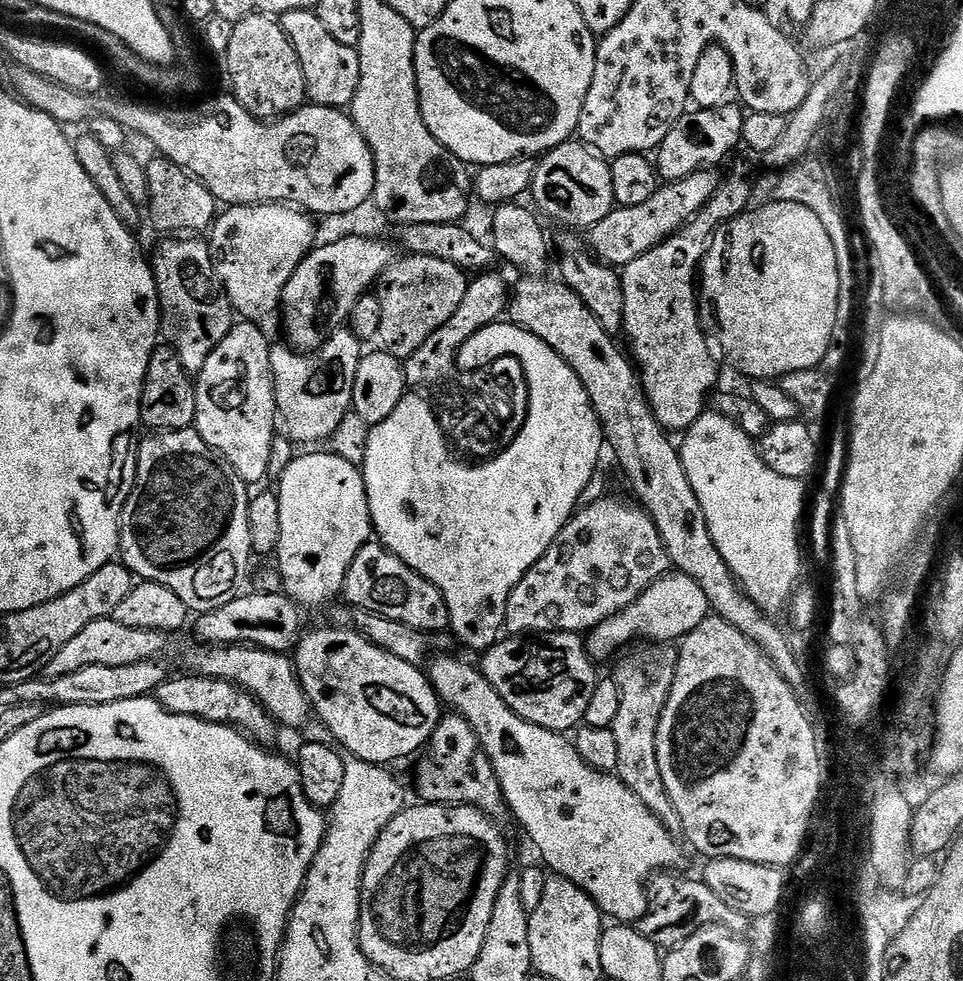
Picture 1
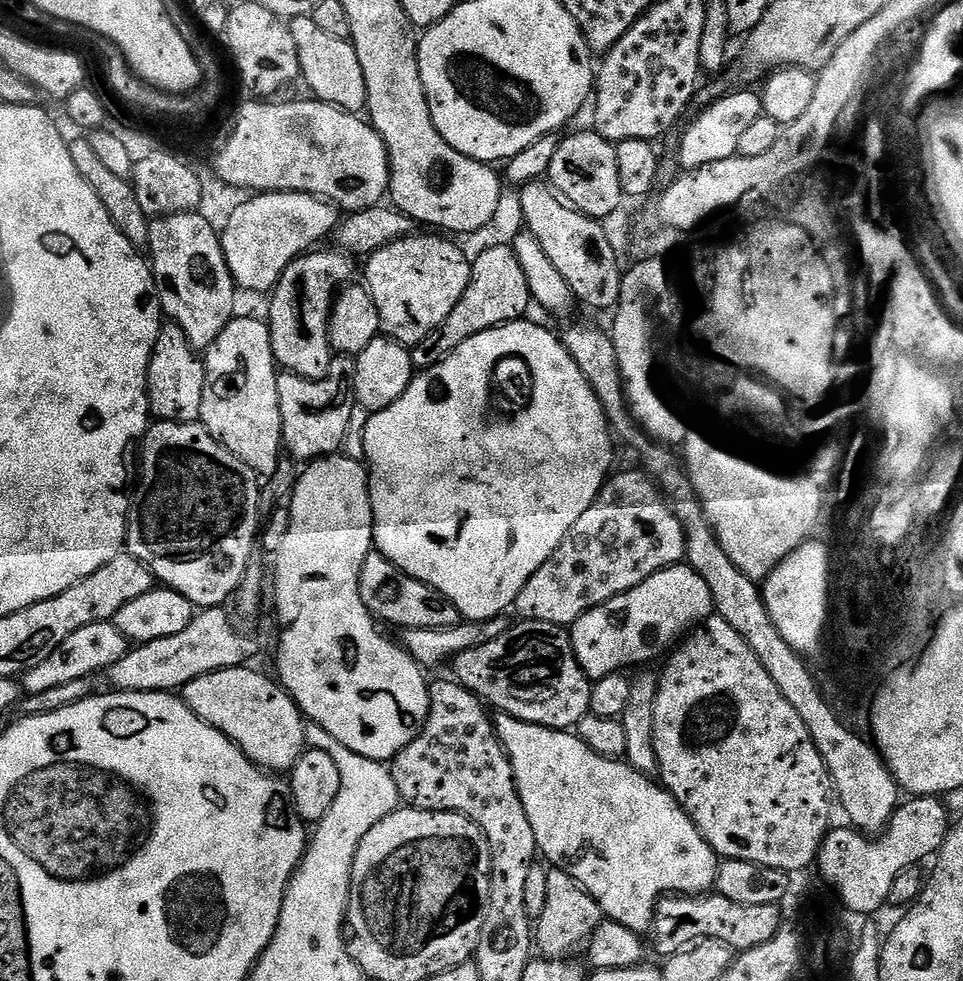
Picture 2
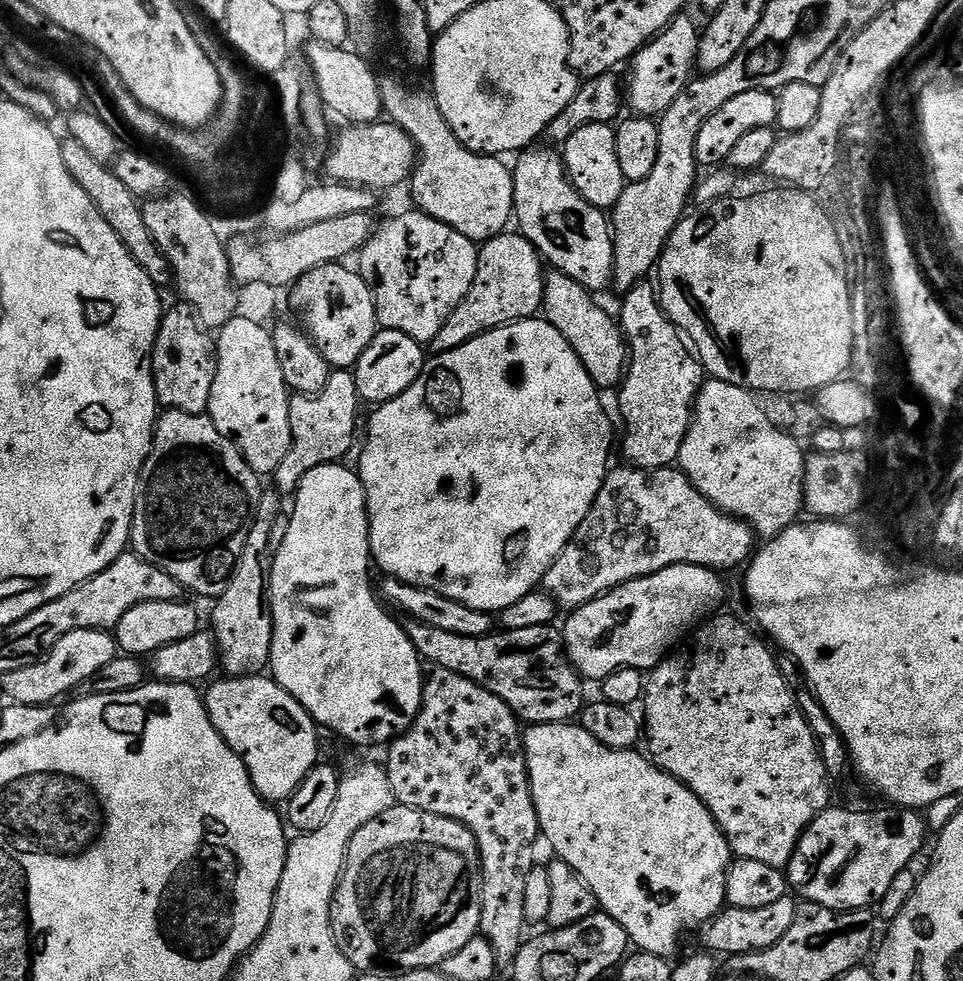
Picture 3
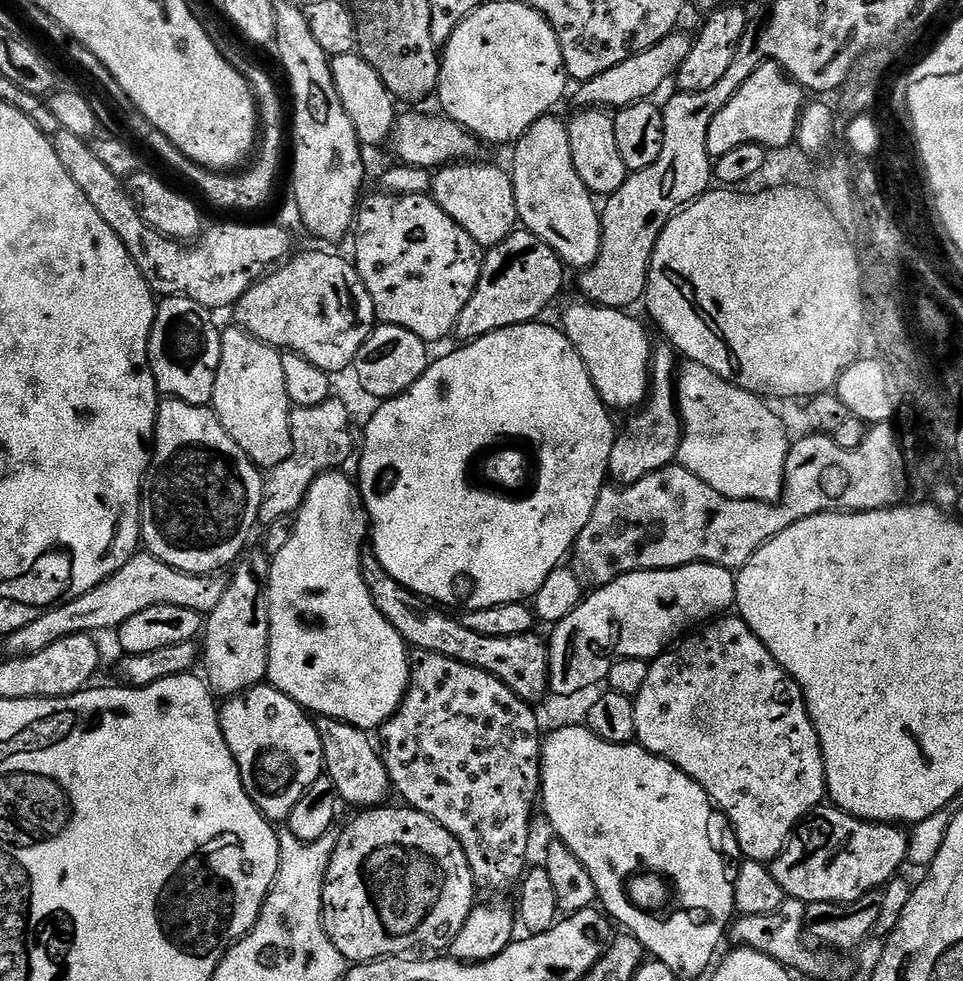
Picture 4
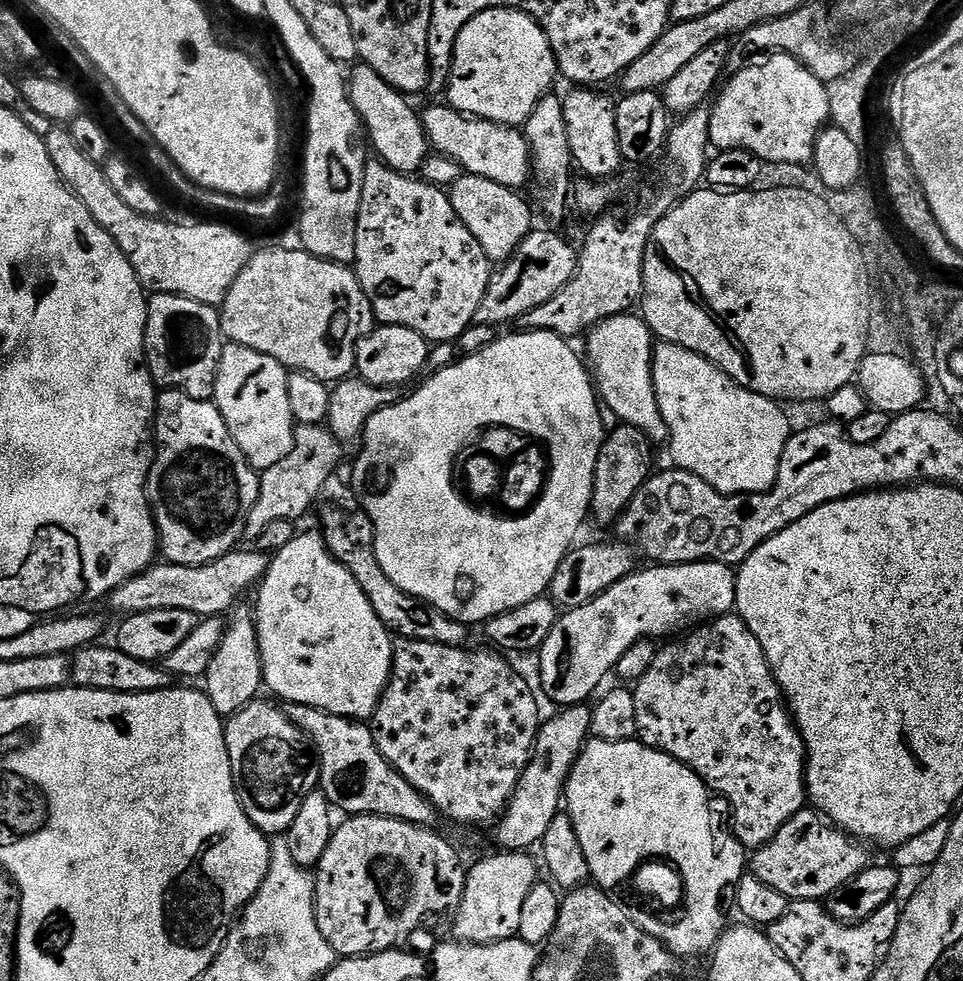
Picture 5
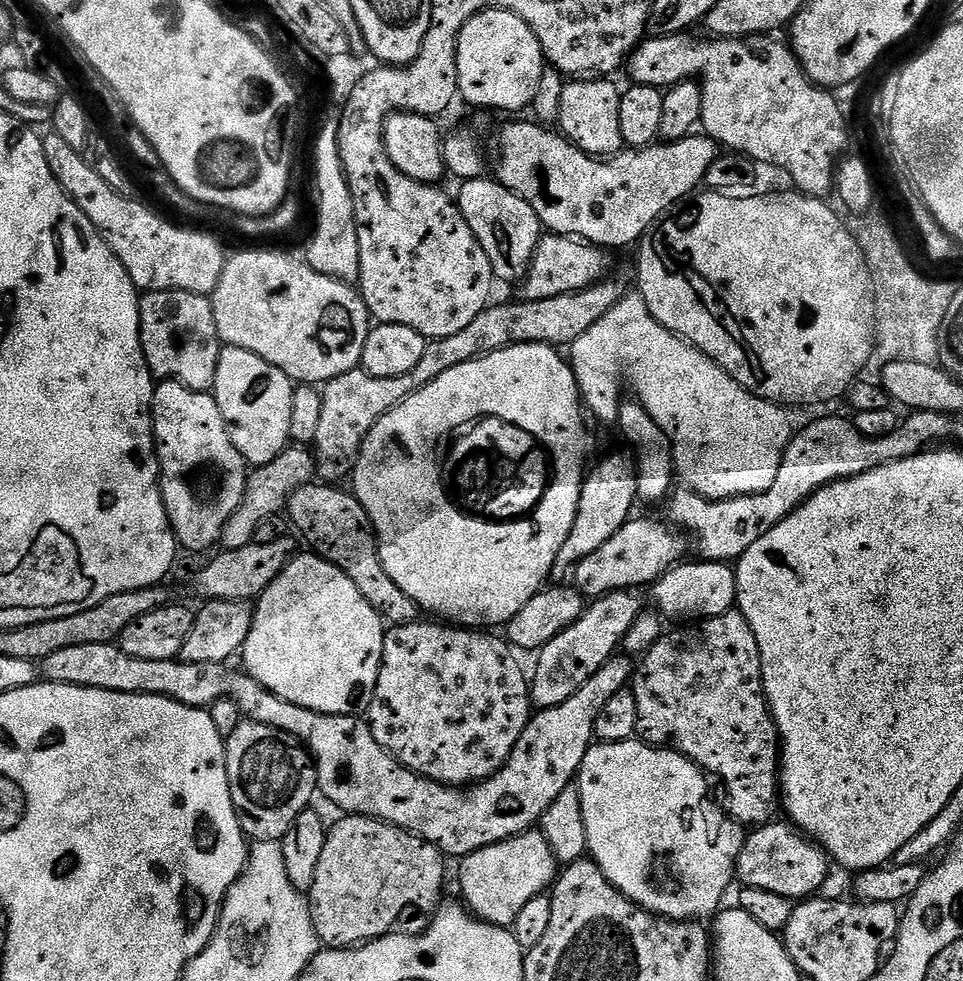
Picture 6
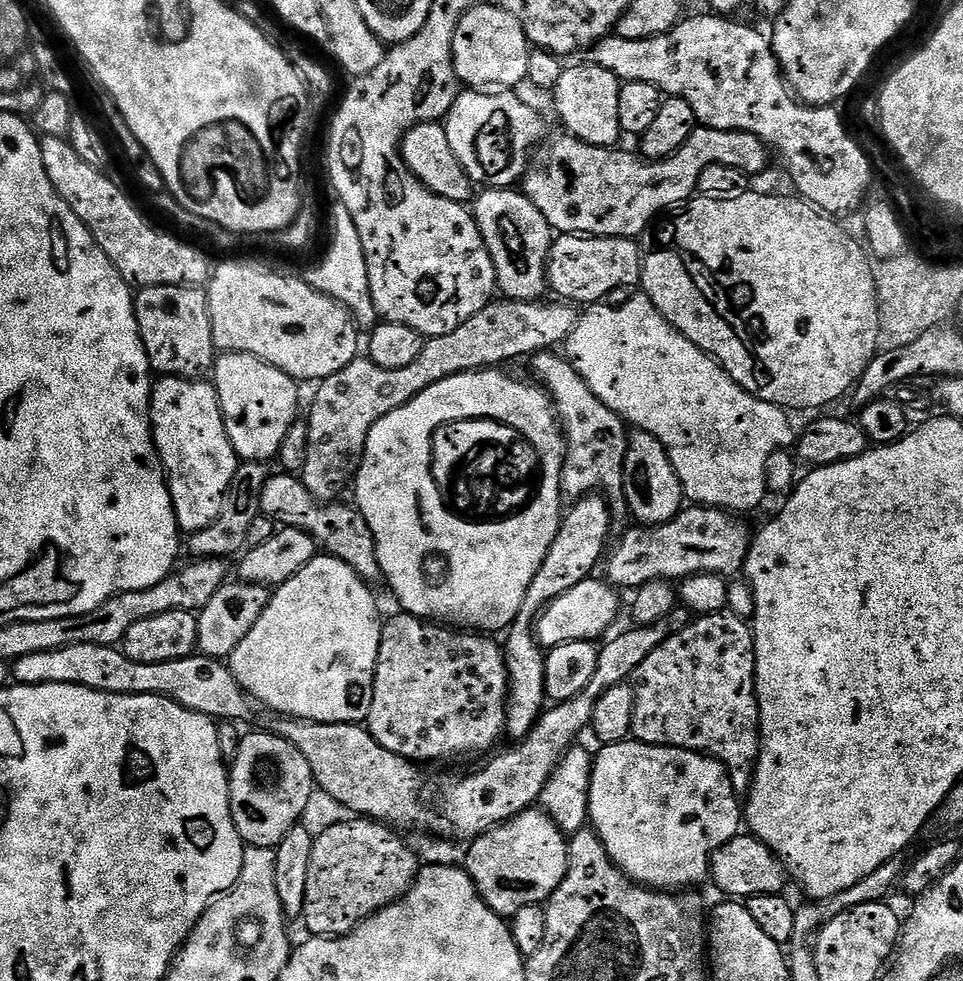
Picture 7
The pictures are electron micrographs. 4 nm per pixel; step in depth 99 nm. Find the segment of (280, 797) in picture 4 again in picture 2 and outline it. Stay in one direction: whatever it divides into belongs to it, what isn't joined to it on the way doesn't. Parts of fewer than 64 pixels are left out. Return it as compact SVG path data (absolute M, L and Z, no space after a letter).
M241 666L239 668L227 668L218 670L214 674L202 674L202 678L194 678L182 689L182 699L188 705L190 711L198 714L214 730L222 735L229 736L260 768L269 774L284 774L300 761L300 756L306 751L304 738L304 725L306 717L300 711L296 701L284 691L283 687L275 679L263 676L260 672L248 668L252 666Z

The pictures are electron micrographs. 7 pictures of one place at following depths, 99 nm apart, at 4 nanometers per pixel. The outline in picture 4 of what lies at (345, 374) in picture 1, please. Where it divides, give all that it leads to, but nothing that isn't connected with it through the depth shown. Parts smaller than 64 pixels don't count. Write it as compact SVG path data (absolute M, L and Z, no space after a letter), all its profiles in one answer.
M339 398L322 402L322 406L293 407L288 417L292 428L292 453L286 462L274 466L264 481L264 497L259 523L267 526L278 518L295 517L310 486L325 472L343 469L352 456L352 432L348 429L348 408Z

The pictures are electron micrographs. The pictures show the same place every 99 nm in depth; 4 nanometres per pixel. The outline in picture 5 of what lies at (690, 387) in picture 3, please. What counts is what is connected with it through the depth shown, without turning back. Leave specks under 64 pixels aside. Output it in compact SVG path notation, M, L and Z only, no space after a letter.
M620 424L605 435L604 445L598 454L598 466L594 470L594 494L592 495L593 517L611 525L619 519L625 506L638 494L640 487L653 475L652 451L654 445L638 430L629 424Z

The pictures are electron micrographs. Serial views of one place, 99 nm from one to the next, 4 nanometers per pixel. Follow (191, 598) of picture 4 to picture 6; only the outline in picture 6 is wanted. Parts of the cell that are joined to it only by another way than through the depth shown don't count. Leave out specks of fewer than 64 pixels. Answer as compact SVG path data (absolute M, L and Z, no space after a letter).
M285 538L278 542L262 542L247 544L242 550L221 551L196 576L196 592L205 601L210 600L243 600L255 601L263 594L270 582L282 574L282 570L292 560L294 549L291 539Z

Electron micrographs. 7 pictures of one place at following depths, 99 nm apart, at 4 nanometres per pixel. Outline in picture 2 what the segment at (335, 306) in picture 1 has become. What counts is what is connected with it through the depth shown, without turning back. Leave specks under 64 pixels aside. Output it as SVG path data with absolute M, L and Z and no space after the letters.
M343 250L320 251L309 251L286 266L282 278L270 293L272 301L268 304L268 316L266 315L266 323L270 330L270 346L274 350L277 365L283 371L292 372L295 376L301 376L307 380L324 380L332 373L334 353L332 339L328 333L328 324L332 321L332 306L341 289L351 281L348 279L358 272L357 261L349 253Z

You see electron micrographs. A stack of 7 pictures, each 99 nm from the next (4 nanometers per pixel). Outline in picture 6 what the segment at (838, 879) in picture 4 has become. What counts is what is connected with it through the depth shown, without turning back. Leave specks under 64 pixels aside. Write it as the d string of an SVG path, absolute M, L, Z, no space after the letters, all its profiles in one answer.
M776 823L753 827L745 835L744 845L736 859L735 879L743 887L770 890L770 894L782 894L782 898L793 902L815 897L819 893L816 891L828 880L828 853L791 823Z

